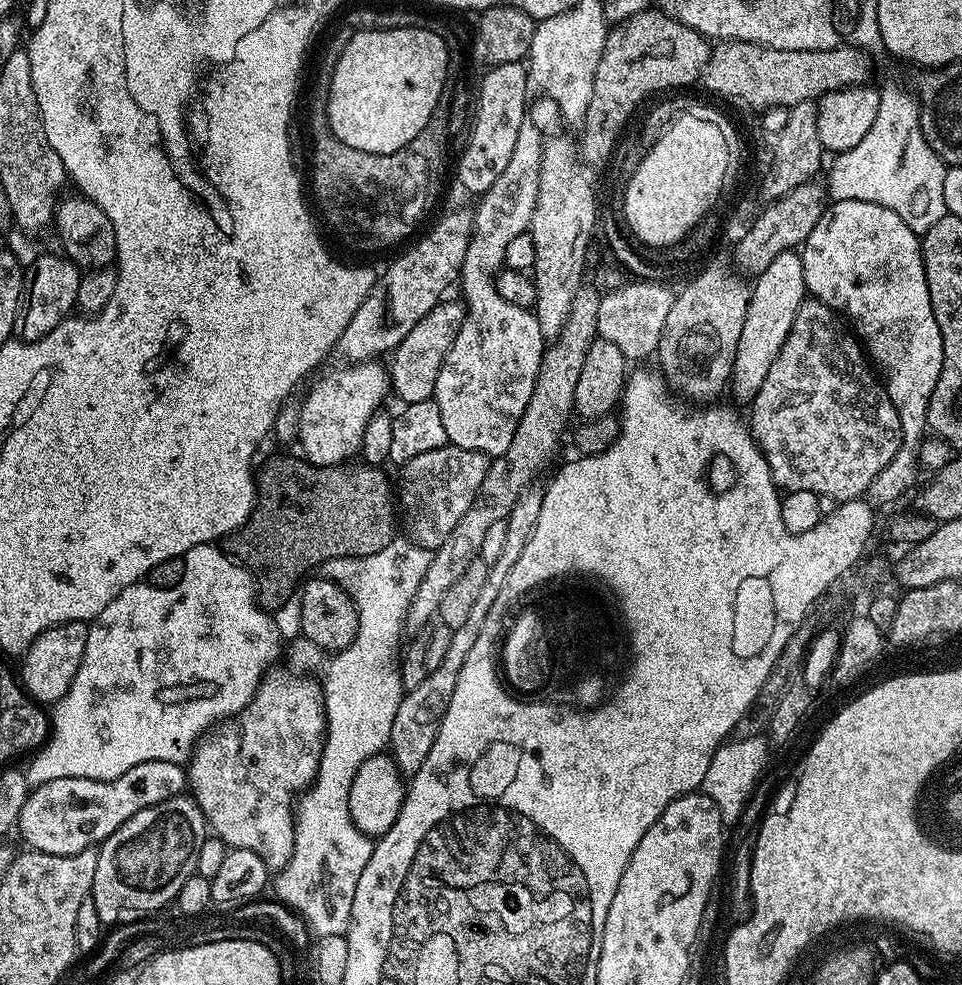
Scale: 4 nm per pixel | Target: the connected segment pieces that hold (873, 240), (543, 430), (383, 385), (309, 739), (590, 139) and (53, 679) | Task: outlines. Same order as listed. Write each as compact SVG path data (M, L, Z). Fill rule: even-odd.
M838 200L829 203L822 218L818 218L818 226L810 230L800 252L802 270L806 274L807 295L830 306L851 325L882 377L884 393L890 398L894 410L898 410L898 454L894 454L882 474L870 482L866 499L873 506L892 504L902 499L912 487L911 492L917 487L916 475L922 472L920 447L924 445L929 431L930 394L934 394L934 386L938 386L938 374L942 374L942 334L930 306L930 290L926 286L920 242L921 237L910 226L906 226L906 222L902 222L894 210L886 210L886 206L878 206L874 202Z
M581 286L578 294L574 294L560 339L549 343L544 349L544 357L538 366L538 378L534 378L534 394L530 394L530 402L526 402L526 410L522 410L518 430L514 430L514 438L510 438L510 446L504 451L504 468L489 467L470 510L466 510L458 526L450 530L450 538L446 538L446 542L433 551L430 567L422 582L418 582L416 596L408 607L406 624L409 629L427 629L433 623L442 598L446 598L446 590L450 590L450 586L462 578L466 566L479 557L482 541L486 539L490 526L494 526L494 522L507 520L510 510L514 510L514 502L518 502L518 498L522 498L522 494L537 483L536 475L551 462L552 455L560 448L564 431L565 436L569 431L568 419L574 416L574 390L578 387L578 377L582 374L587 351L598 338L596 331L601 293L595 287L588 287Z
M352 362L348 368L336 368L328 372L308 392L304 401L299 401L300 409L300 431L298 433L299 451L303 459L312 464L330 466L331 464L342 464L351 461L359 453L362 434L375 412L381 411L383 402L390 396L390 376L380 362Z
M284 666L265 672L252 701L237 716L229 716L201 736L186 765L187 787L202 810L209 829L221 836L229 848L254 850L270 870L288 865L294 854L296 837L292 792L303 793L315 780L327 731L324 693L311 675L297 674Z
M662 11L633 12L629 20L619 21L606 38L598 74L594 74L594 94L582 117L578 152L583 163L607 165L636 107L651 92L664 94L667 88L684 90L687 84L697 83L709 55L710 44L705 37Z
M75 620L48 628L29 646L19 661L18 679L37 704L55 706L66 690L70 690L74 674L78 674L78 668L82 666L82 654L86 654L87 637L88 624L83 620Z

